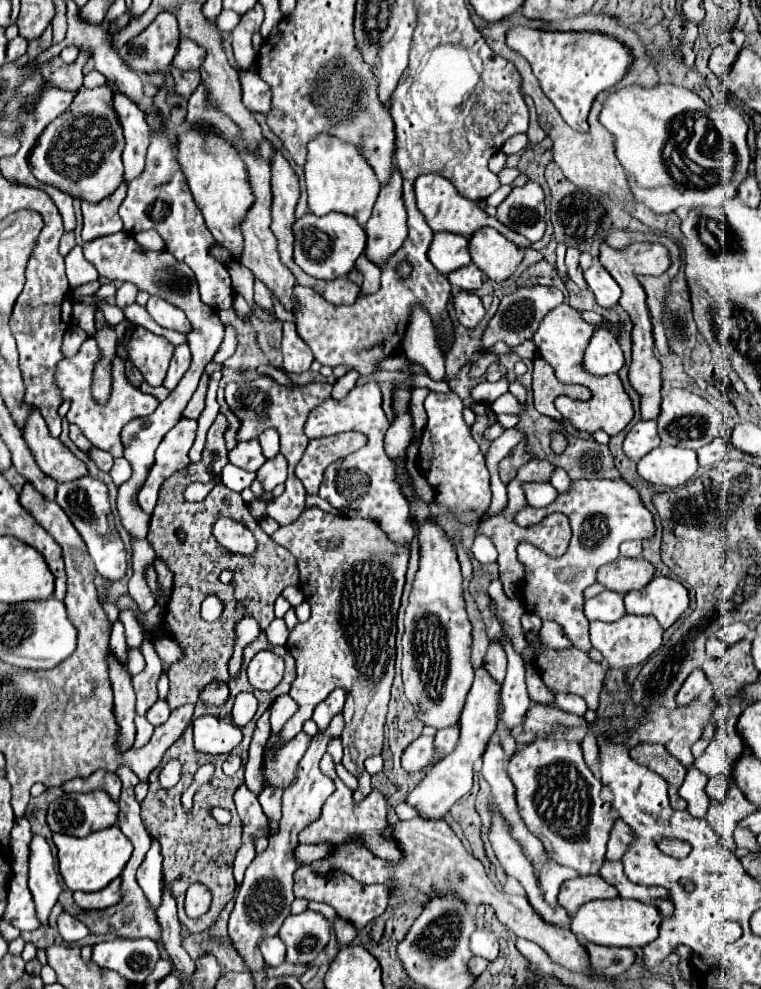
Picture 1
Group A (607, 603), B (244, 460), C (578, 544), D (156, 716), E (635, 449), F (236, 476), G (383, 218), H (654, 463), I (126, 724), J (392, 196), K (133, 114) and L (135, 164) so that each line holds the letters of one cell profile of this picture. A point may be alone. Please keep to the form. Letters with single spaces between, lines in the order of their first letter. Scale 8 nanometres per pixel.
A
B
C
D
E
F
G J
H
I
K L

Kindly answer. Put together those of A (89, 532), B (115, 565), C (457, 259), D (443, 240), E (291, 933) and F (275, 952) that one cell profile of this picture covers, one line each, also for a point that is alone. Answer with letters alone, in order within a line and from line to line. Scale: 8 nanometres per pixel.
A B
C D
E
F

